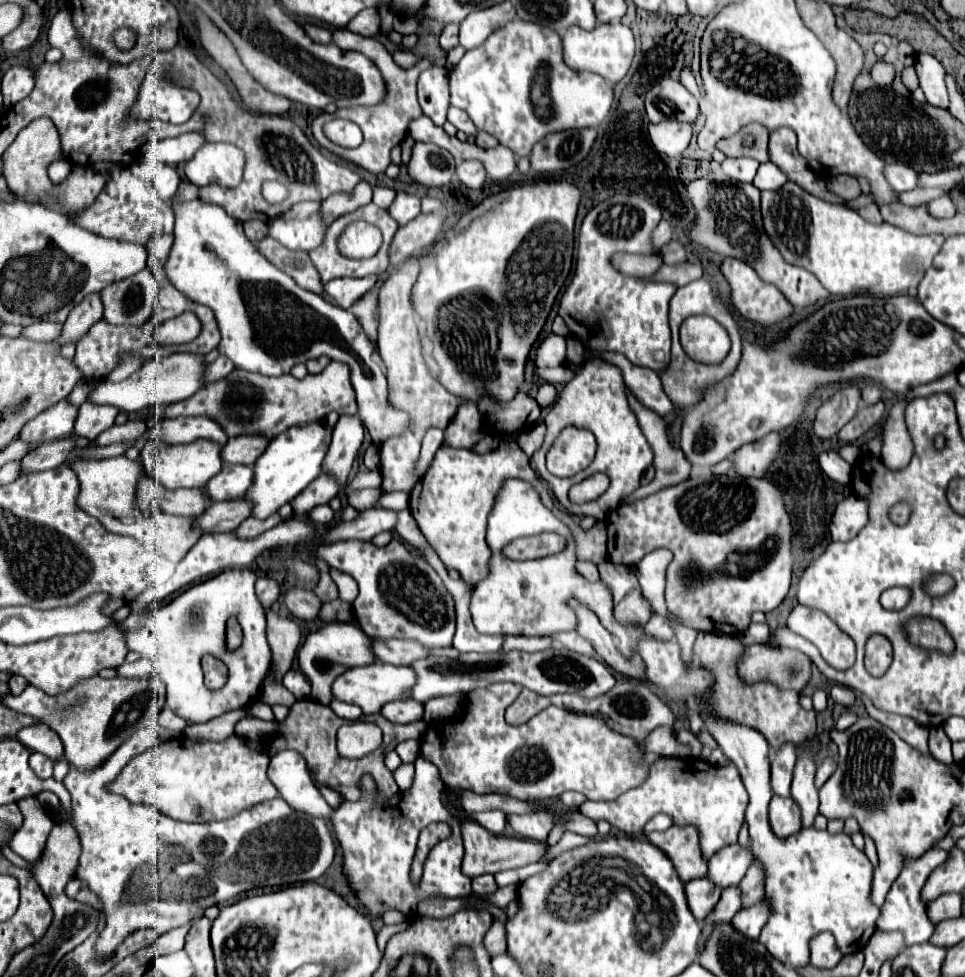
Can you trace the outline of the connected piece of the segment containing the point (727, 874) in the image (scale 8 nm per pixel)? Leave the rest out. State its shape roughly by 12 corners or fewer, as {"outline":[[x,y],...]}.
{"outline":[[751,846],[717,850],[707,876],[721,888],[739,884],[753,864]]}

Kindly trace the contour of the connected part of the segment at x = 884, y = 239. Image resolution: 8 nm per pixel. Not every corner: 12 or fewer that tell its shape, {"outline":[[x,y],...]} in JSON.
{"outline":[[761,192],[785,262],[833,296],[905,294],[945,242],[825,202]]}

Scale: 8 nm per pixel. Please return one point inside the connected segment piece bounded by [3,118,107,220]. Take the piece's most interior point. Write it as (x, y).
(26, 162)

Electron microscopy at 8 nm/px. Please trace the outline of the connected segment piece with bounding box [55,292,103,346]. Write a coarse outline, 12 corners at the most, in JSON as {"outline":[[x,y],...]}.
{"outline":[[99,292],[83,298],[65,320],[59,346],[77,342],[103,318]]}

